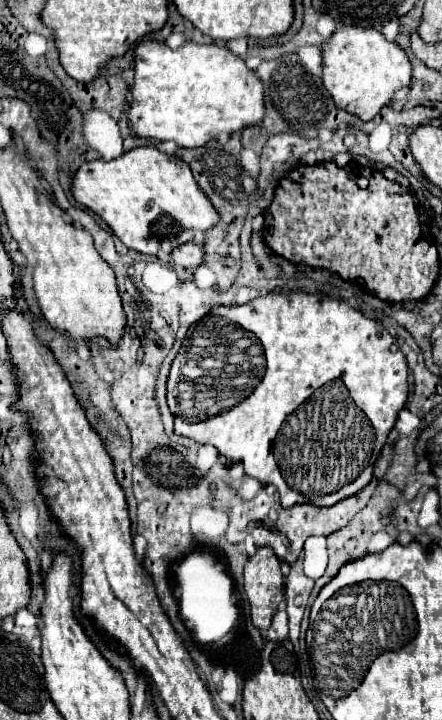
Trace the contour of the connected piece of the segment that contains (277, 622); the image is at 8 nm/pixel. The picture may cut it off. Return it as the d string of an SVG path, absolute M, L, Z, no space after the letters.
M277 611L275 617L273 617L273 623L271 623L271 629L267 629L263 633L263 637L267 641L285 641L289 635L289 621L287 621L287 613L285 611Z

